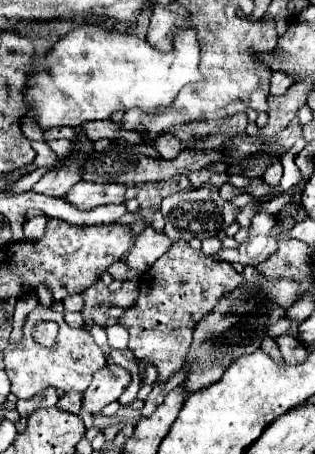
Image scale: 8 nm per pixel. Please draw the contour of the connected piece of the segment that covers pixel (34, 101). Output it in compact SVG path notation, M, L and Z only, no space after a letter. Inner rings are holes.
M79 26L61 36L35 64L37 72L29 76L25 84L25 102L35 110L33 118L41 130L49 130L55 126L77 128L85 122L105 120L113 112L127 112L131 108L139 108L145 114L159 114L173 104L183 86L190 84L195 90L203 88L203 76L197 70L197 64L199 44L193 30L181 30L175 38L173 50L159 52L147 40L125 32L105 32L97 26Z

